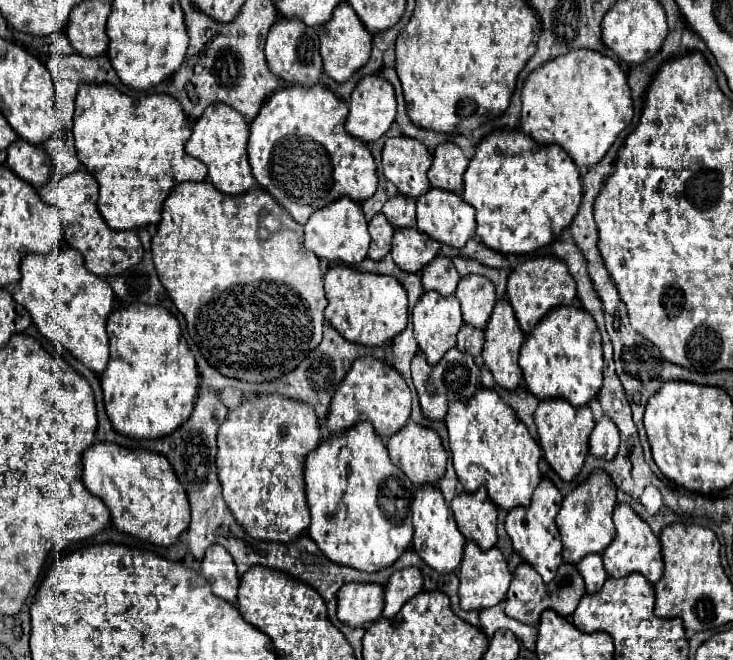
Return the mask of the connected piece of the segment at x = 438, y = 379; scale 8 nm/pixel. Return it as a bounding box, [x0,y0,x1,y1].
[411,348,479,420]

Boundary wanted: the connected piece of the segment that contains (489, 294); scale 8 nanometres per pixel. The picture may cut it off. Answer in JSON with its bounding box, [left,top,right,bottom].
[455,276,497,328]

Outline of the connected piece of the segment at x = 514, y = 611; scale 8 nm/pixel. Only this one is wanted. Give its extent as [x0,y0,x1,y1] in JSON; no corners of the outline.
[503,562,585,626]

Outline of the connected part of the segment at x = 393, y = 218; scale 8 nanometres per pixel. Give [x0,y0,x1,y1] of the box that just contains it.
[383,196,415,228]

